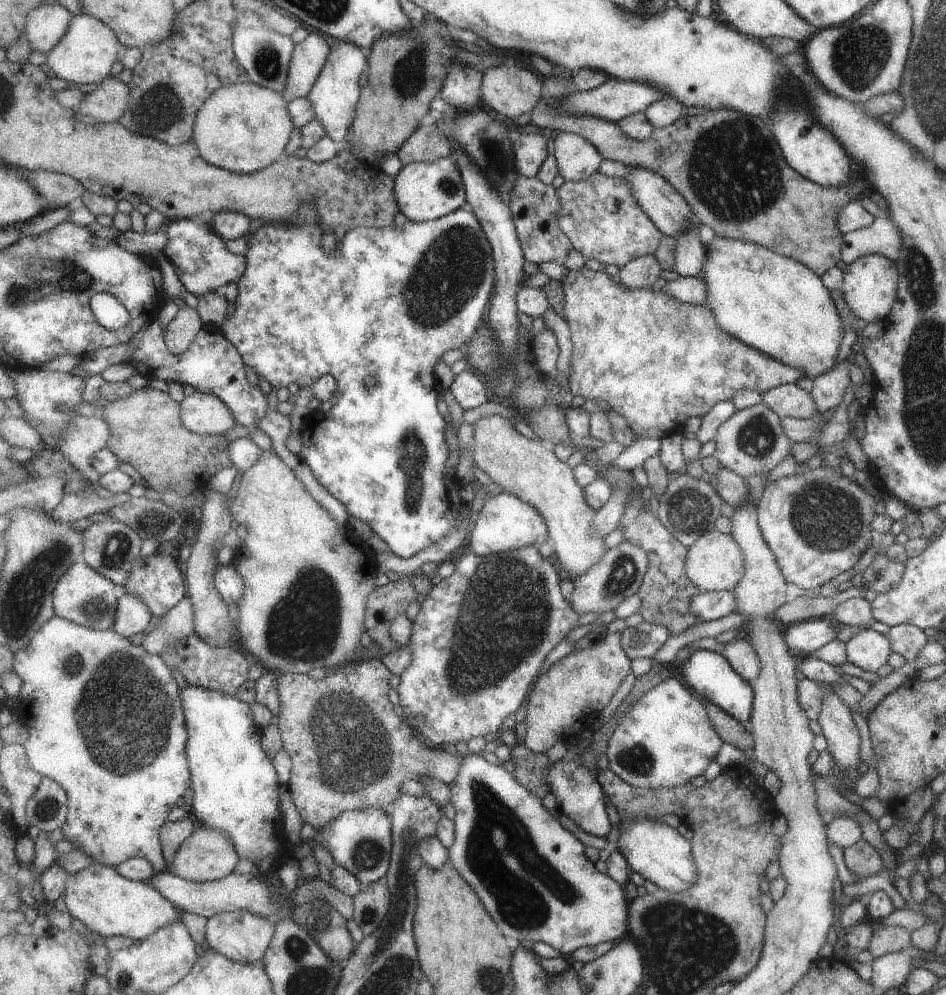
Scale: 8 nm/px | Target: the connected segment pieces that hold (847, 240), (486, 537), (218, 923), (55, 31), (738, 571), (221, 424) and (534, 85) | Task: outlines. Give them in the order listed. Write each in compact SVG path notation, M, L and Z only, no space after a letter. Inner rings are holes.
M879 213L873 222L866 227L858 228L848 233L843 233L840 244L840 259L846 264L851 264L856 258L871 254L887 257L894 261L899 254L899 231L888 221L888 218Z
M503 492L484 503L469 534L467 549L482 557L491 557L515 549L530 547L539 536L548 534L548 522L537 507L517 495Z
M250 910L223 911L208 918L205 943L209 948L233 960L255 962L264 958L276 926L271 919L263 918Z
M59 3L39 5L26 22L24 35L33 51L50 53L67 34L74 15Z
M713 528L687 547L684 570L687 578L701 592L730 591L739 582L744 571L742 550L730 534Z
M196 391L181 406L184 425L198 433L223 435L238 423L228 404L211 393Z
M512 63L489 67L482 80L482 100L511 120L531 111L542 100L541 78Z

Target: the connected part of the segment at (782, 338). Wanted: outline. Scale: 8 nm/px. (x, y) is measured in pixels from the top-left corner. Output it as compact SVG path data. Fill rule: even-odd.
M702 229L700 236L704 237L702 246L706 254L701 276L706 288L706 304L703 306L712 312L717 326L752 349L800 370L811 380L832 369L837 360L843 330L830 292L823 286L820 277L793 259L764 247L720 237L706 229Z

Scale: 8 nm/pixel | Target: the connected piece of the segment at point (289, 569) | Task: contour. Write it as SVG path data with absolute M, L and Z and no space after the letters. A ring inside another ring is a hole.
M263 451L261 460L242 474L239 490L230 504L230 513L235 524L243 524L248 532L243 545L236 550L234 560L231 562L244 580L244 593L237 604L239 612L237 620L238 632L244 641L244 646L260 659L267 670L281 673L290 672L306 675L313 668L323 668L329 672L353 662L353 658L355 658L355 654L357 654L357 650L361 646L361 641L367 635L366 614L368 612L368 602L376 591L375 588L377 588L377 582L375 582L377 574L375 574L375 568L371 566L371 560L367 556L369 548L365 543L366 540L361 540L353 532L351 526L337 524L335 518L313 498L313 494L305 488L305 484L297 479L295 470L289 468L274 452Z

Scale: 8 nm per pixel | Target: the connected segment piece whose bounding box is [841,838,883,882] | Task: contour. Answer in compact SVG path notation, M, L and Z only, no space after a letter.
M857 840L851 846L842 848L843 862L857 878L857 882L867 876L875 875L882 866L882 858L868 842Z

